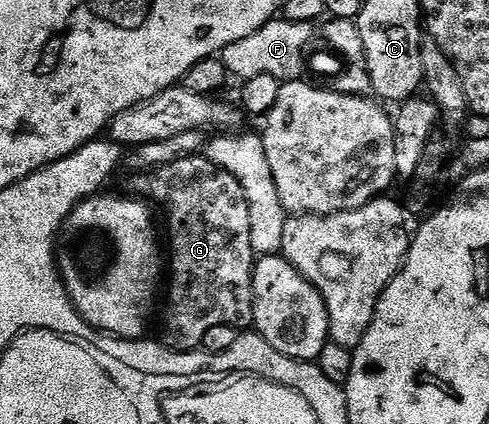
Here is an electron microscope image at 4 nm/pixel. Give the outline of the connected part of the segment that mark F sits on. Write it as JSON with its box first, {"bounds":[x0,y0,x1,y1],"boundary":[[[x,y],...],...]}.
{"bounds":[222,17,314,81],"boundary":[[[283,17],[272,19],[262,25],[258,33],[250,33],[250,37],[234,41],[234,45],[223,51],[222,60],[227,74],[232,77],[237,75],[237,80],[240,81],[263,75],[281,81],[299,80],[306,71],[306,52],[309,50],[308,42],[312,39],[312,30],[314,27],[310,23],[295,23]]]}

